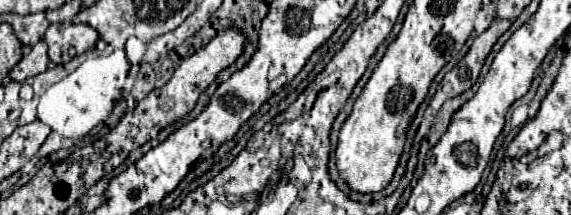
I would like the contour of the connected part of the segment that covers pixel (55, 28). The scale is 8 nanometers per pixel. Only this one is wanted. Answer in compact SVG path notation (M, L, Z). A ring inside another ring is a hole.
M52 24L44 34L48 56L54 64L70 62L74 56L94 48L96 40L98 32L88 24Z

